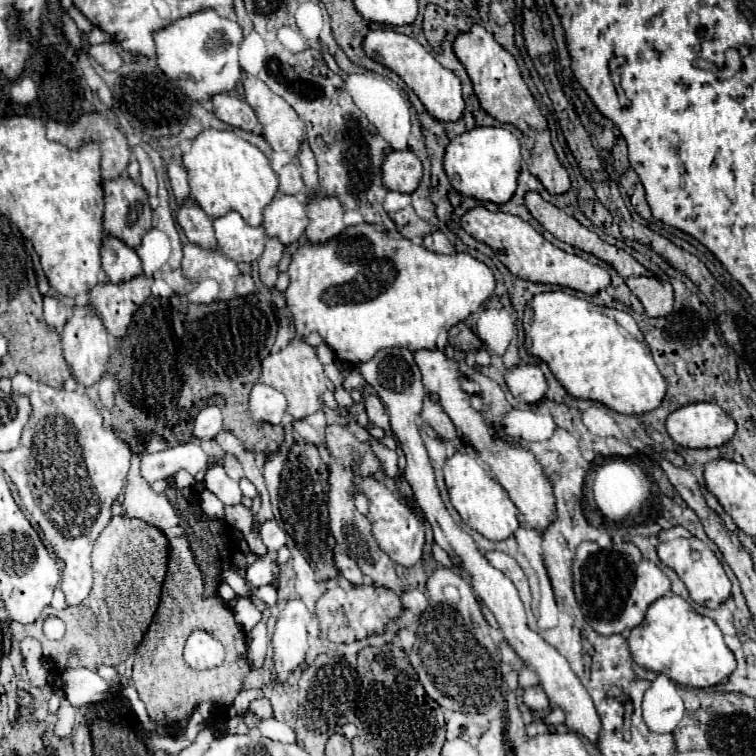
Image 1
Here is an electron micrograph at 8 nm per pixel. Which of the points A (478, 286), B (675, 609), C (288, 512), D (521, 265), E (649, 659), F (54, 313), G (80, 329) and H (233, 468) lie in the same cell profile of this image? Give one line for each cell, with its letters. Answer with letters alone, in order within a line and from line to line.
A
B E
C
D
F
G
H

